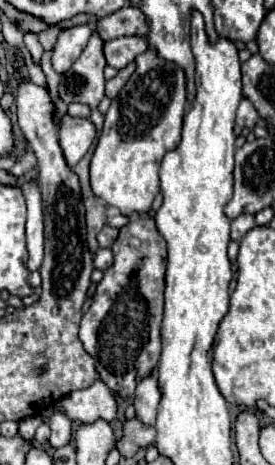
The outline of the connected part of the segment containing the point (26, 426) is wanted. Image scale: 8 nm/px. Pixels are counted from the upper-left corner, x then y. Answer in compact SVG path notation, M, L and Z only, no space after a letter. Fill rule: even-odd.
M33 415L33 417L27 417L23 421L19 421L19 435L23 435L23 439L31 441L33 435L35 435L35 429L43 423L43 419L39 415Z

